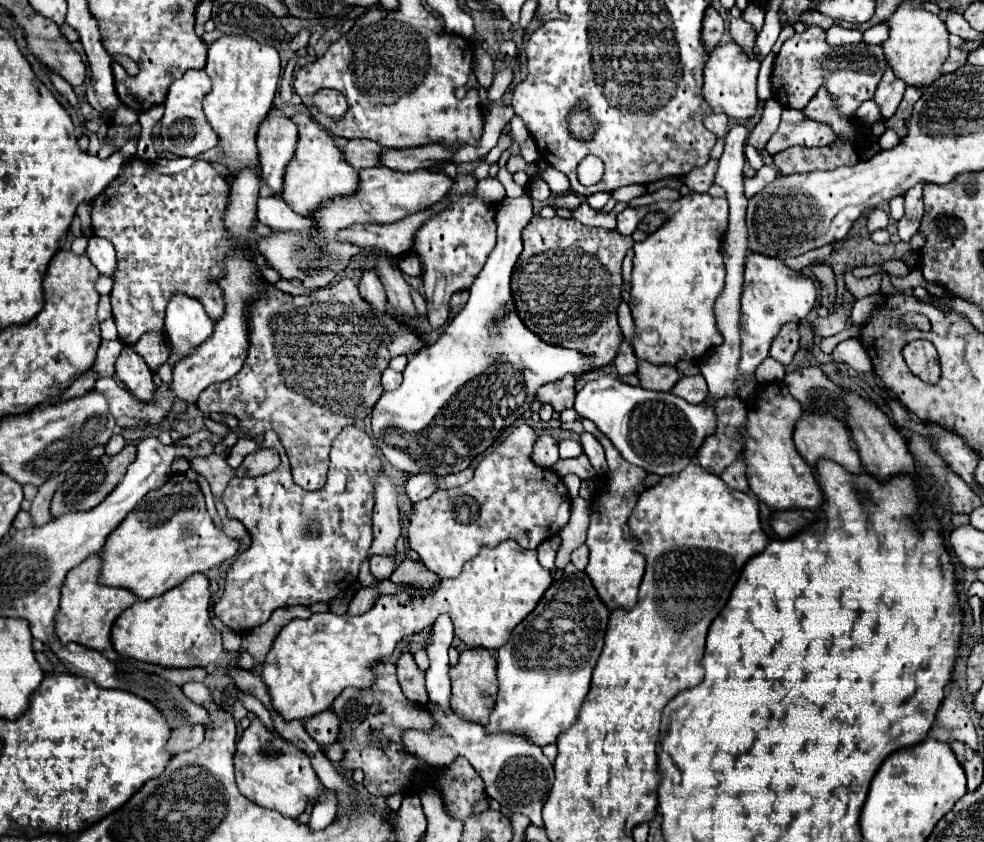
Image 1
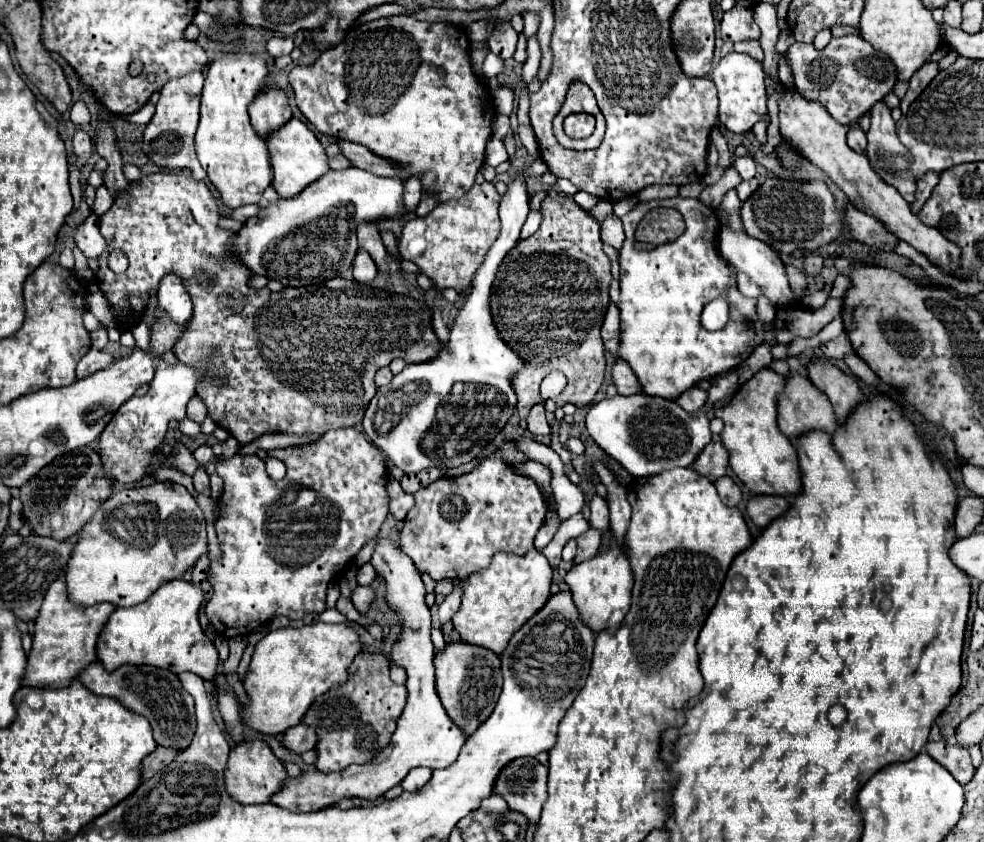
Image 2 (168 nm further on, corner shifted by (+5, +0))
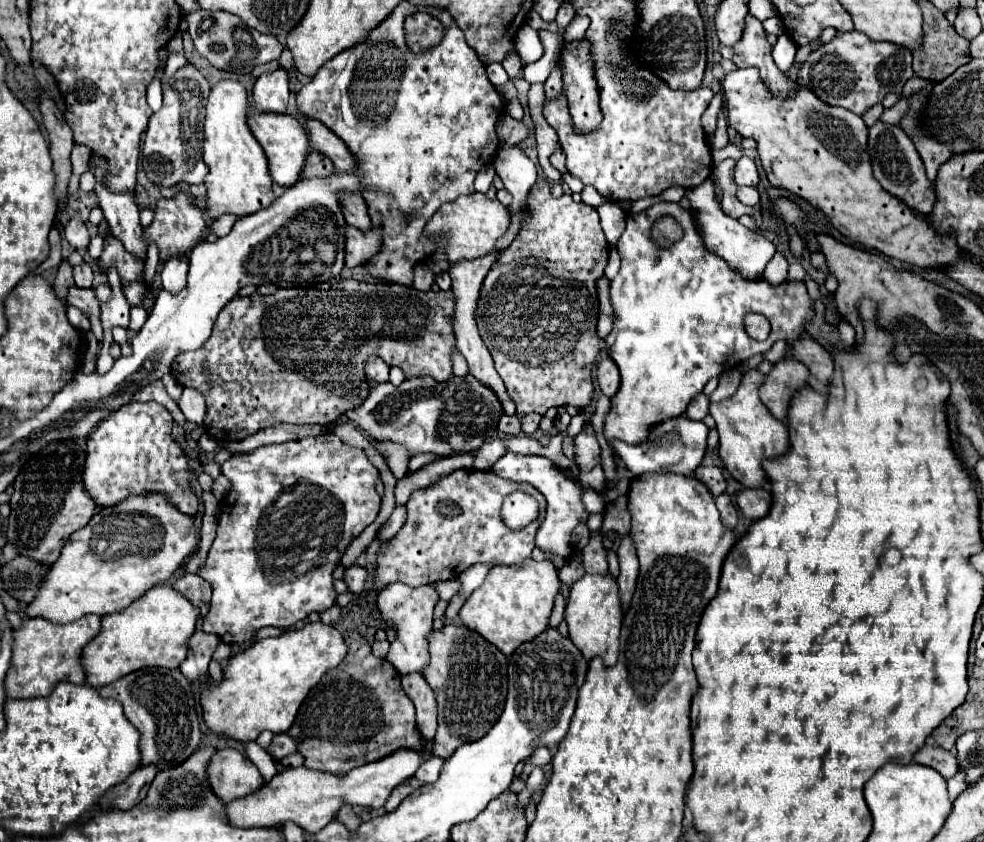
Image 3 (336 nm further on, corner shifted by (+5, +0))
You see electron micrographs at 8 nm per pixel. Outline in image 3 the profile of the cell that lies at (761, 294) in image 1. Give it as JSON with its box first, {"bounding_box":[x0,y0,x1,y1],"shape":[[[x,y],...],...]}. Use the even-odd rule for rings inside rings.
{"bounding_box":[685,178,775,280],"shape":[[[709,178],[701,186],[689,188],[685,192],[685,196],[691,200],[691,208],[695,212],[697,226],[699,226],[699,232],[703,236],[703,242],[705,242],[707,250],[721,256],[729,264],[729,268],[739,272],[743,278],[747,278],[747,280],[761,278],[767,262],[775,256],[773,242],[769,242],[763,234],[753,232],[753,230],[745,228],[743,224],[739,224],[737,220],[725,216],[719,202],[715,200],[715,184]]]}

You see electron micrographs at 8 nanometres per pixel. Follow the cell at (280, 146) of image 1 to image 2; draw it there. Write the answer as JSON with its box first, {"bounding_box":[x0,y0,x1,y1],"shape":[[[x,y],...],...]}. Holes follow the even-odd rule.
{"bounding_box":[249,86,291,138],"shape":[[[267,86],[255,96],[249,104],[249,116],[253,128],[267,138],[269,132],[277,130],[281,124],[291,120],[291,106],[287,102],[287,94],[279,86]]]}

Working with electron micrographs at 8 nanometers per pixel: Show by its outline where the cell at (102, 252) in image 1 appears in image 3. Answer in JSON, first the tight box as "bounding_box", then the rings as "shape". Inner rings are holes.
{"bounding_box":[65,216,91,250],"shape":[[[77,216],[71,218],[69,224],[65,226],[65,238],[75,250],[87,250],[89,242],[91,242],[91,234],[89,234],[87,224]]]}

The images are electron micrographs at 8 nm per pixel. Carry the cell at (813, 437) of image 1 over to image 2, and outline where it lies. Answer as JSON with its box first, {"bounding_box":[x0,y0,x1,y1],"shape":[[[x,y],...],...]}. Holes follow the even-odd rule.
{"bounding_box":[777,372,837,438],"shape":[[[789,372],[789,376],[785,378],[783,392],[777,396],[777,424],[787,438],[797,438],[801,432],[807,430],[835,432],[837,418],[827,396],[819,392],[819,388],[815,388],[807,376],[801,376],[799,372]]]}

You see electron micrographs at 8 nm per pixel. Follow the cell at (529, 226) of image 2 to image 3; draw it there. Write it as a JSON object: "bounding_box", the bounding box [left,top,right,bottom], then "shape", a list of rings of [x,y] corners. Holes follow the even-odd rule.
{"bounding_box":[449,251,515,414],"shape":[[[494,251],[485,256],[475,258],[475,260],[463,260],[461,264],[455,264],[449,274],[451,274],[451,280],[453,280],[453,294],[455,294],[455,314],[453,314],[453,334],[455,334],[455,340],[457,340],[457,348],[459,352],[465,356],[467,364],[469,364],[469,372],[483,384],[487,384],[501,400],[503,404],[503,410],[505,414],[515,414],[515,404],[511,402],[511,398],[507,396],[507,390],[503,386],[503,380],[499,378],[495,366],[493,366],[493,358],[487,350],[487,346],[483,344],[481,336],[479,336],[479,330],[477,330],[477,324],[475,324],[475,310],[477,310],[477,302],[479,302],[479,292],[481,292],[481,286],[483,286],[483,280],[489,272],[489,268],[495,264],[497,256],[500,251]]]}

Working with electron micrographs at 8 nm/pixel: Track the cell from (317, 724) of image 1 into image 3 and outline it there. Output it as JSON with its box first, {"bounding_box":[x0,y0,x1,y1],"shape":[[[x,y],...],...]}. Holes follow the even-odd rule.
{"bounding_box":[269,734,297,760],"shape":[[[277,734],[271,742],[271,748],[269,748],[269,754],[273,758],[279,758],[279,760],[289,756],[289,754],[295,754],[295,752],[297,752],[297,744],[287,734]]]}

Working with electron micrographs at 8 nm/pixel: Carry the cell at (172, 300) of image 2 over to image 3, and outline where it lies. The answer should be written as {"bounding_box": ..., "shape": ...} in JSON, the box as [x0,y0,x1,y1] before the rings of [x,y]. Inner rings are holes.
{"bounding_box":[161,258,189,294],"shape":[[[169,258],[161,270],[163,290],[179,294],[187,284],[187,268],[189,268],[187,258]]]}

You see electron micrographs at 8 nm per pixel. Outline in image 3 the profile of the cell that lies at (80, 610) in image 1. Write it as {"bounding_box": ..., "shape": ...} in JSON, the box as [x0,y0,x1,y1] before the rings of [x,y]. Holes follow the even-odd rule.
{"bounding_box":[5,614,101,698],"shape":[[[87,614],[69,624],[55,624],[41,616],[25,620],[19,630],[15,630],[13,644],[13,670],[7,672],[5,690],[9,698],[37,698],[53,692],[59,680],[85,684],[85,670],[81,664],[83,648],[93,640],[101,630],[101,616]]]}

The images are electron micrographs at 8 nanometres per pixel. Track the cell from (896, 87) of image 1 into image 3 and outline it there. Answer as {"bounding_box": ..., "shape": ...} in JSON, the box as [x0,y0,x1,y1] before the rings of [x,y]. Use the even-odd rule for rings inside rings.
{"bounding_box":[867,122,935,214],"shape":[[[875,122],[875,126],[869,128],[869,144],[867,152],[871,156],[871,166],[873,166],[873,176],[875,180],[883,186],[883,190],[891,192],[903,204],[907,204],[911,210],[929,214],[933,204],[935,204],[935,188],[933,182],[927,180],[923,160],[917,154],[911,138],[903,132],[901,126],[895,124],[885,124],[885,122]]]}

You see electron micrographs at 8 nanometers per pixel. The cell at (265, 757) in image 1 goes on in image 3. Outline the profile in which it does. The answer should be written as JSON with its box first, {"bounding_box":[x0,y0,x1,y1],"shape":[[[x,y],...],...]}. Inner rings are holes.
{"bounding_box":[207,748,265,802],"shape":[[[233,748],[217,750],[207,770],[209,770],[207,774],[211,780],[211,788],[225,802],[253,794],[265,784],[255,764],[251,764],[251,760],[245,754]]]}

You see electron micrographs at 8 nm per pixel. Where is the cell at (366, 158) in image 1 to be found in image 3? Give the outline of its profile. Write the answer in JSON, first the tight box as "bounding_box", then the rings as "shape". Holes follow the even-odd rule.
{"bounding_box":[303,152,335,178],"shape":[[[311,152],[307,156],[307,164],[303,168],[303,178],[317,178],[317,176],[329,176],[335,174],[335,166],[331,164],[331,160],[327,160],[327,156],[321,156],[321,152]]]}

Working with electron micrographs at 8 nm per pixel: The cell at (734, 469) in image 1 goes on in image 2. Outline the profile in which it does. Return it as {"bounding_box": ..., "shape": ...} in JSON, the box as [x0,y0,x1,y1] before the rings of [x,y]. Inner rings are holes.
{"bounding_box":[715,476,741,506],"shape":[[[729,476],[719,478],[715,482],[715,488],[717,488],[717,494],[725,506],[737,506],[741,502],[741,488]]]}

